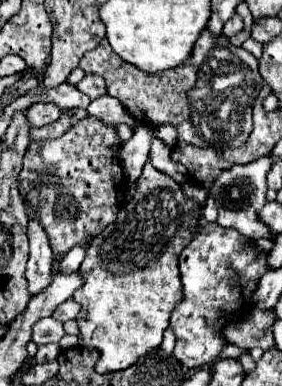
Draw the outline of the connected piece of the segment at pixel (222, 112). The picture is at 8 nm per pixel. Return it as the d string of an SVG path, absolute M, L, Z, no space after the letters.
M207 30L201 34L201 38L197 38L193 48L193 64L185 62L181 68L169 68L169 72L149 74L123 62L111 50L107 38L103 38L95 50L81 58L79 68L87 74L103 76L107 94L121 100L125 110L137 122L151 128L173 124L179 132L179 142L213 150L245 144L253 128L253 102L263 80L257 58L251 52L231 46L223 34L213 36Z

